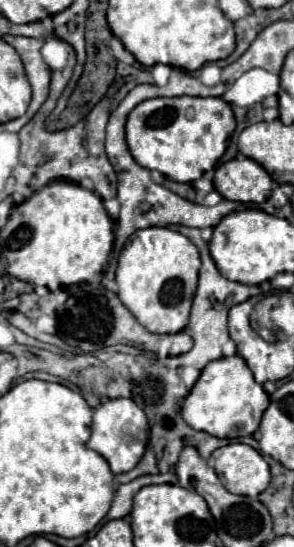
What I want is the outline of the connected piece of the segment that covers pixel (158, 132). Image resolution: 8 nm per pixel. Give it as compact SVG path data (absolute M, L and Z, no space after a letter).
M156 97L142 101L132 109L132 113L126 119L126 141L132 157L138 165L150 171L160 171L172 181L178 183L192 183L198 181L206 171L214 169L218 159L224 155L228 139L232 131L236 129L234 113L228 103L224 103L220 97Z

